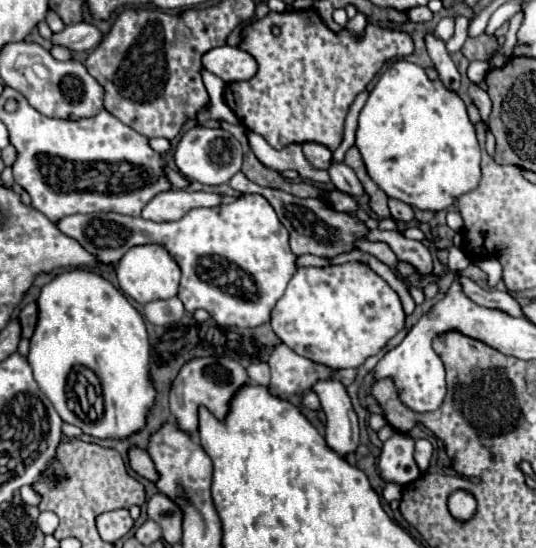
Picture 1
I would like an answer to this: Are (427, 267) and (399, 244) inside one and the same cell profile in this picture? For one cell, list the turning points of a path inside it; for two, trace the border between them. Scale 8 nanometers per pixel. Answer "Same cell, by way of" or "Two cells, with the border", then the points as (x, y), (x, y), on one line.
Same cell, by way of (406, 254)

